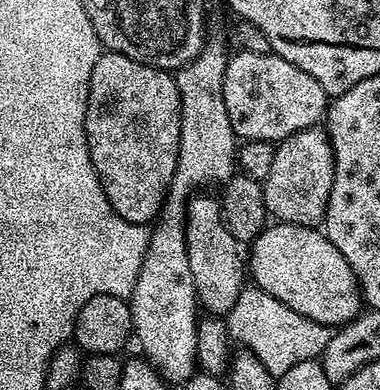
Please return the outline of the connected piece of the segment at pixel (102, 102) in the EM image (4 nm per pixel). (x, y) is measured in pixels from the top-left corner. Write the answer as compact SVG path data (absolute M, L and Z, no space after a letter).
M105 51L94 66L88 83L88 101L84 119L84 137L90 150L90 162L102 182L102 190L110 206L126 222L151 225L159 217L168 187L178 166L182 102L171 71L134 62L117 52Z

